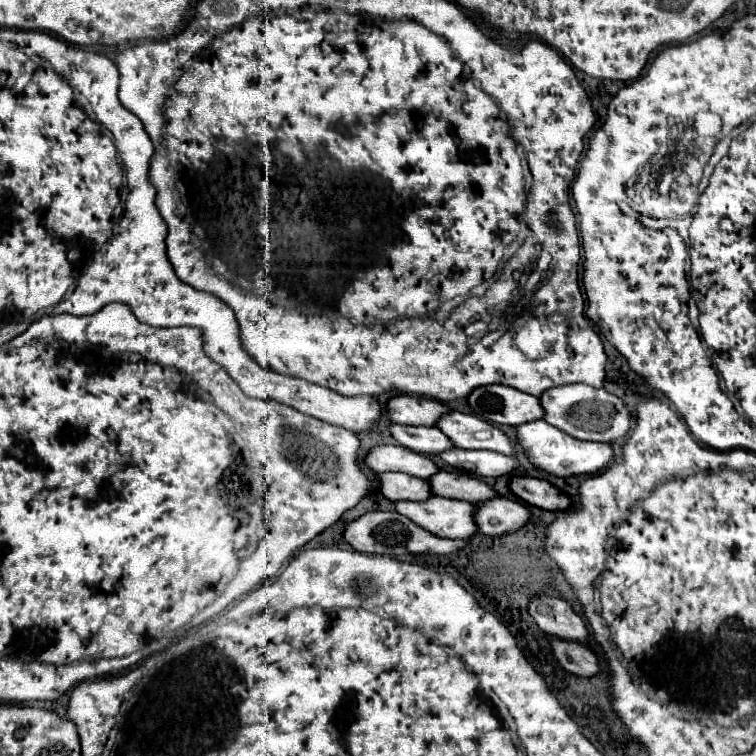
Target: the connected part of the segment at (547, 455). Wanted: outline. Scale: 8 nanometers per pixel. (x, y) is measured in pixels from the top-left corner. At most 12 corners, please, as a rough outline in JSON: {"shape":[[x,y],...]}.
{"shape":[[545,420],[517,426],[531,462],[553,476],[609,466],[609,444],[575,440]]}

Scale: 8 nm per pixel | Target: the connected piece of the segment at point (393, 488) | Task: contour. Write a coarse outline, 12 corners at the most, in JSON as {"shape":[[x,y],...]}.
{"shape":[[385,472],[381,492],[385,498],[425,500],[431,498],[429,482]]}

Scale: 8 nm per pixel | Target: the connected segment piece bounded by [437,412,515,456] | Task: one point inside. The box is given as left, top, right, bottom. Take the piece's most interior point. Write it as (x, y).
(476, 434)

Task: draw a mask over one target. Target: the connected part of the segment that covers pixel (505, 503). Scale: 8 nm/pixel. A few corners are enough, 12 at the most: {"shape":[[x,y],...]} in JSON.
{"shape":[[511,498],[477,504],[481,534],[525,528],[531,510]]}

